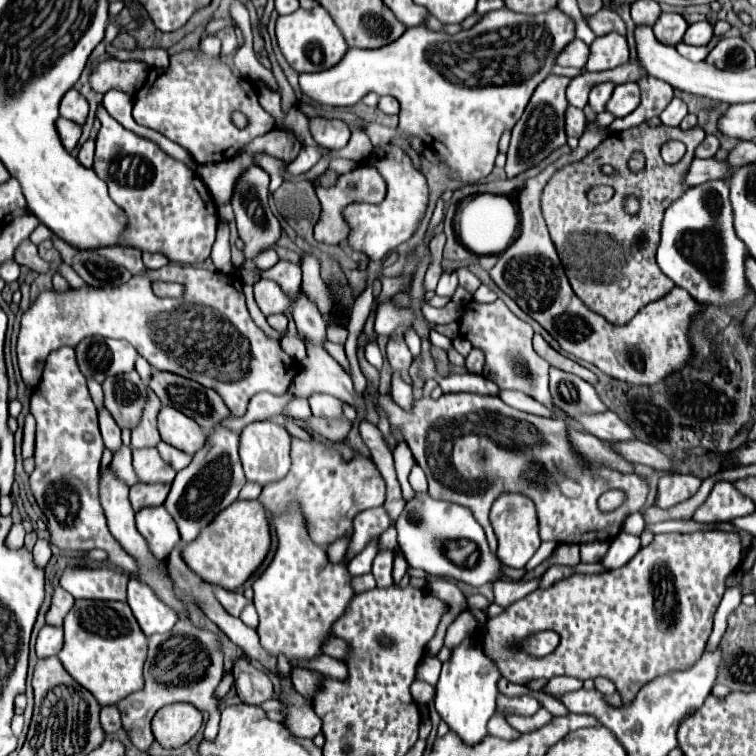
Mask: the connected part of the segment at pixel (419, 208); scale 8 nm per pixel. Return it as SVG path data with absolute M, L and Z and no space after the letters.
M388 144L388 194L380 204L366 204L366 202L352 202L344 210L344 220L352 228L348 242L354 250L362 250L374 262L382 262L386 252L394 250L398 244L410 240L418 230L424 212L428 206L428 182L424 174L420 174L414 166L410 156Z

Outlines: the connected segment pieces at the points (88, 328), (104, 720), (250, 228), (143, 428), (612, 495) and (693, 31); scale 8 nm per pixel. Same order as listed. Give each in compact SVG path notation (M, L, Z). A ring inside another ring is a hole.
M170 262L168 266L164 266L164 268L160 268L160 270L144 270L142 274L132 276L132 280L130 280L128 284L122 284L120 288L92 288L92 286L88 286L88 288L80 288L80 290L70 288L68 292L62 292L62 294L60 294L60 292L42 292L42 294L38 296L38 300L24 312L22 324L20 324L20 334L18 334L18 366L20 366L20 372L22 372L24 384L34 388L34 386L40 382L40 372L36 370L36 362L38 362L38 360L46 360L46 356L48 356L52 350L58 350L58 348L62 348L62 346L72 346L72 348L74 348L80 340L84 340L84 338L88 338L88 336L128 340L128 342L138 350L138 354L144 356L156 370L170 370L170 372L176 372L176 374L180 374L180 376L184 376L184 378L196 380L196 382L204 384L206 388L216 390L216 392L224 398L224 402L228 404L228 408L230 408L230 412L232 412L234 416L244 416L250 398L252 398L254 394L258 394L258 392L270 392L270 394L276 394L276 396L286 394L288 388L290 388L290 384L294 382L294 378L296 378L296 374L298 374L298 360L292 358L292 356L288 356L288 354L280 348L280 342L274 340L274 338L268 338L268 336L254 324L254 320L250 318L248 308L246 308L246 302L244 302L244 292L242 292L240 276L238 276L238 274L210 272L210 270L206 270L206 268L196 268L196 266L188 266L188 264L174 264L174 262ZM154 280L180 282L180 284L186 286L186 292L184 292L184 296L178 298L178 300L174 300L174 298L156 298L154 292L152 292L152 282L154 282Z
M104 706L100 712L100 724L104 728L104 732L112 734L118 732L122 728L122 720L120 720L120 712L116 706Z
M248 166L236 186L234 186L234 194L232 194L232 208L236 214L236 224L238 224L238 234L244 240L244 256L246 260L250 260L252 256L256 256L260 250L270 248L272 244L276 244L276 240L280 238L280 222L276 220L276 216L272 214L270 206L268 206L268 184L270 184L270 176L258 168L258 166Z
M150 392L148 404L144 408L144 416L142 416L140 424L132 430L132 448L150 448L160 442L160 434L158 434L158 426L156 426L160 408L162 408L160 400L156 400L154 392Z
M608 490L606 494L600 496L598 500L598 508L602 512L614 512L616 508L622 506L622 502L626 500L626 494L622 490Z
M700 20L688 28L684 42L694 44L694 46L704 46L712 40L712 36L714 36L714 24L710 24L708 20Z

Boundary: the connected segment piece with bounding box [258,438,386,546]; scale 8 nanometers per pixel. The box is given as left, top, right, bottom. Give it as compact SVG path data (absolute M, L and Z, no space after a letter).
M292 438L292 468L288 476L280 482L268 484L258 500L264 504L264 508L276 512L276 508L284 508L292 496L300 496L300 504L304 504L306 528L312 540L316 540L320 546L328 546L346 532L352 532L352 518L358 512L382 506L384 494L384 480L368 458L356 454L350 462L344 462L336 450L330 450L316 440L306 442Z

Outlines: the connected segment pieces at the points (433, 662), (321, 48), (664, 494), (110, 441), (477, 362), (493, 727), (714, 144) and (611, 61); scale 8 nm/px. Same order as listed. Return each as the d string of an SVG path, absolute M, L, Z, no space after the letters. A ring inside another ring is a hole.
M426 654L422 664L418 666L416 680L422 680L422 682L428 682L428 684L434 686L438 682L438 676L440 676L440 666L442 666L442 662L436 656Z
M316 6L312 10L298 8L292 14L278 16L276 38L278 38L278 46L284 54L284 58L296 72L328 70L328 68L336 66L348 52L348 44L340 32L340 28L332 22L332 16L322 6Z
M668 474L662 476L657 485L655 505L660 508L670 508L678 502L688 500L696 494L702 480L692 474Z
M102 406L98 410L98 418L100 418L100 432L102 432L102 438L104 438L104 444L108 450L118 450L122 446L122 440L120 440L120 428L118 424L114 422L112 414L106 410L106 406Z
M472 348L472 352L466 358L466 368L468 368L468 372L482 374L482 368L484 368L484 352L480 348Z
M494 714L488 722L488 734L490 736L498 736L498 738L504 738L504 740L512 740L518 736L518 732L504 720L504 716L500 714Z
M708 134L708 136L704 138L704 142L698 146L696 156L698 156L698 158L710 158L710 156L714 156L714 154L716 154L716 150L718 150L718 148L720 148L718 138L716 138L714 134Z
M608 34L602 38L596 38L590 46L590 58L588 58L588 72L600 72L616 68L630 60L630 48L624 36L620 34Z

